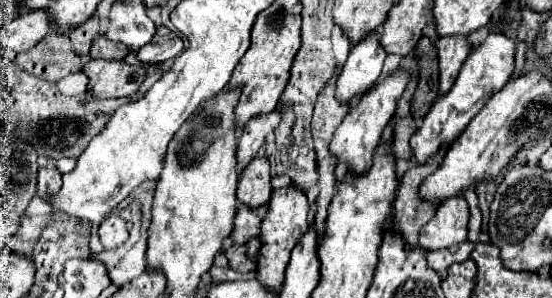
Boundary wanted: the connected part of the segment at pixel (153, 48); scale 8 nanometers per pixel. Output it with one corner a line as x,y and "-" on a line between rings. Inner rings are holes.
157,25
155,39
137,51
137,59
145,65
159,65
167,59
177,57
183,51
183,41
163,25

